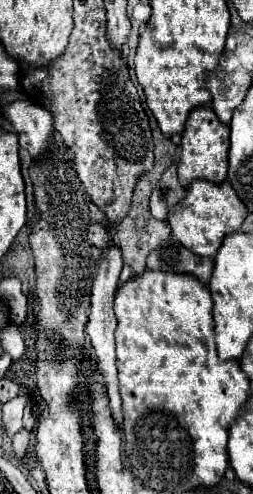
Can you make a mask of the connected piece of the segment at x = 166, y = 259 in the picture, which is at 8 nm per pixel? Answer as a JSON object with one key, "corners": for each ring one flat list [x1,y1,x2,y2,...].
{"corners":[[167,240,165,244,157,246,149,258,147,258,149,270,165,270,165,272,181,272,181,274,193,274,201,282,209,284,211,272,213,272,213,260,201,258,181,246,177,240]]}

